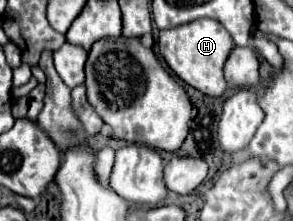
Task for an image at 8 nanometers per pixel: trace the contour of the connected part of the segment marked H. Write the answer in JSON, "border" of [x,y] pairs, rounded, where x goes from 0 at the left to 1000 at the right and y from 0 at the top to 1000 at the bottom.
{"border":[[[672,86],[638,113],[563,131],[543,149],[543,231],[570,294],[618,348],[638,385],[679,403],[700,430],[754,439],[775,403],[761,357],[761,294],[795,222],[795,176],[782,176],[768,122],[734,86]]]}

